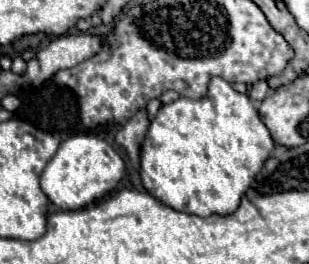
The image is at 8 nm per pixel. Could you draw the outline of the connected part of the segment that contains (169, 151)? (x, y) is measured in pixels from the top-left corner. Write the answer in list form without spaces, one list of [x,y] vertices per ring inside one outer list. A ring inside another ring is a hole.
[[[212,78],[206,98],[178,98],[176,102],[160,108],[142,144],[140,178],[154,198],[164,202],[166,206],[172,206],[174,210],[198,216],[228,216],[236,212],[248,186],[256,180],[256,174],[262,170],[264,162],[274,150],[276,142],[262,122],[252,100],[246,94],[236,92],[226,80]]]

